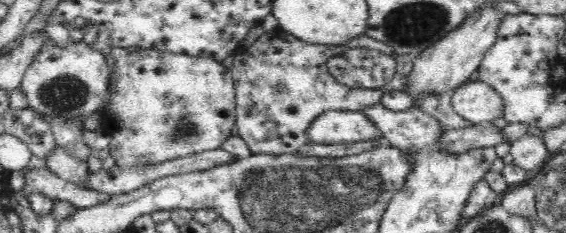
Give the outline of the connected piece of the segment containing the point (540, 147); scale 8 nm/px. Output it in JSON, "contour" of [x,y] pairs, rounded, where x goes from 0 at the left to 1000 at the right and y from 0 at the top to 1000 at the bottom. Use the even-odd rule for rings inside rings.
{"contour":[[[933,571],[901,609],[899,657],[905,661],[908,700],[938,742],[951,730],[972,678],[961,597]]]}

